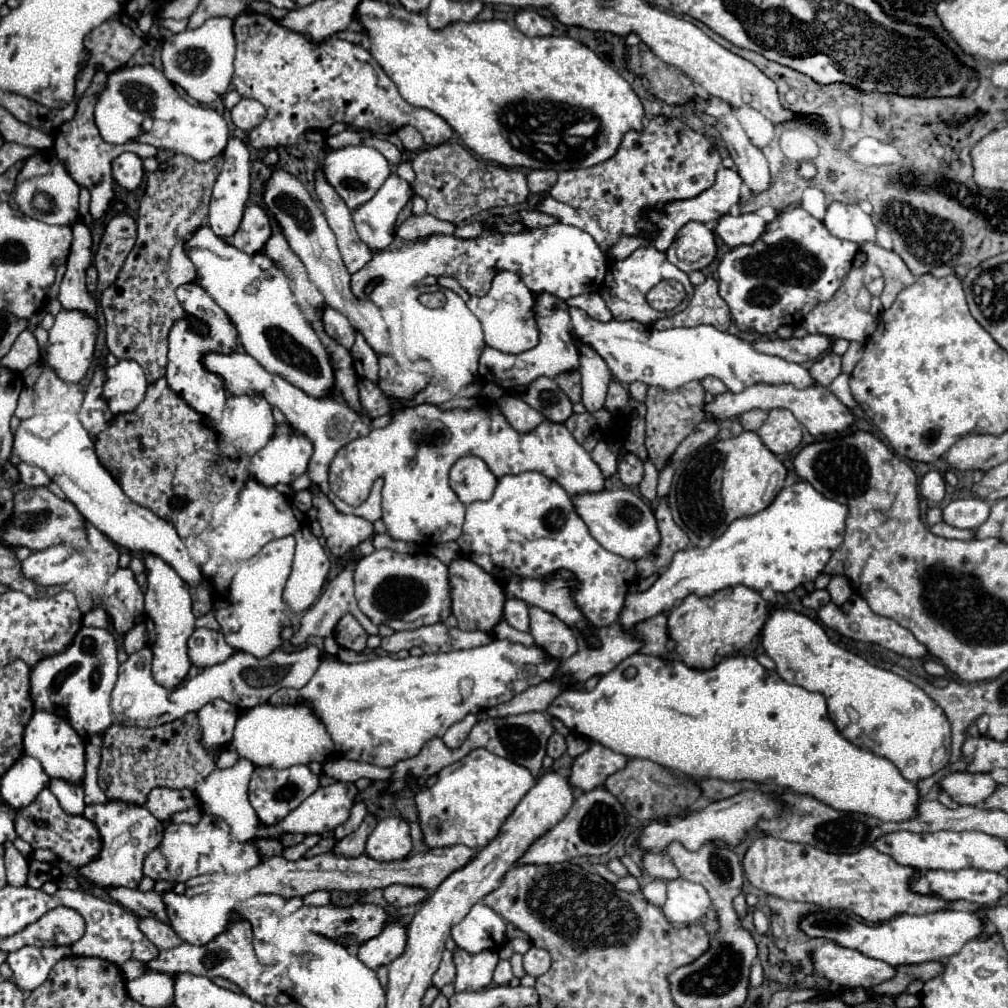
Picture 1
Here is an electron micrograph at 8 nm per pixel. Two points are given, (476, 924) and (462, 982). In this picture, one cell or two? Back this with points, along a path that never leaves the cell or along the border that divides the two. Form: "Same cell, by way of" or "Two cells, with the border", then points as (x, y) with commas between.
Two cells, with the border (458, 947), (466, 950), (469, 954), (478, 954), (481, 950), (486, 949), (495, 950), (498, 953)

